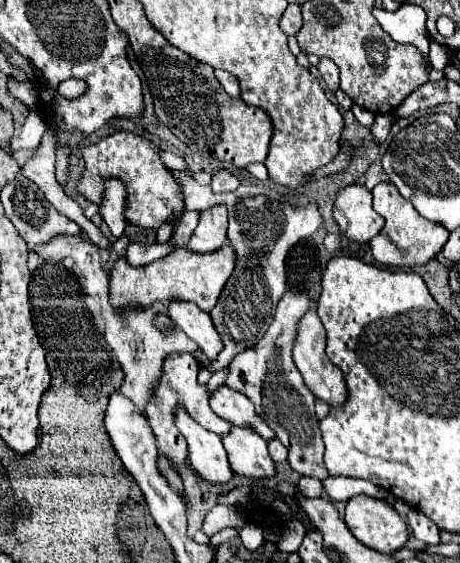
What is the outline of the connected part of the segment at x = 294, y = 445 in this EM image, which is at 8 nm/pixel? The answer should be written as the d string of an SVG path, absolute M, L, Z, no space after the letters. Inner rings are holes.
M285 292L281 298L273 322L267 334L257 342L255 348L243 350L227 366L225 386L245 394L253 404L257 414L275 430L277 440L289 450L289 464L301 476L313 476L319 480L327 478L327 468L323 464L323 440L319 430L319 418L315 416L315 396L309 392L301 374L291 358L291 350L297 338L297 320L309 310L311 300L303 292ZM309 416L309 428L307 428Z

